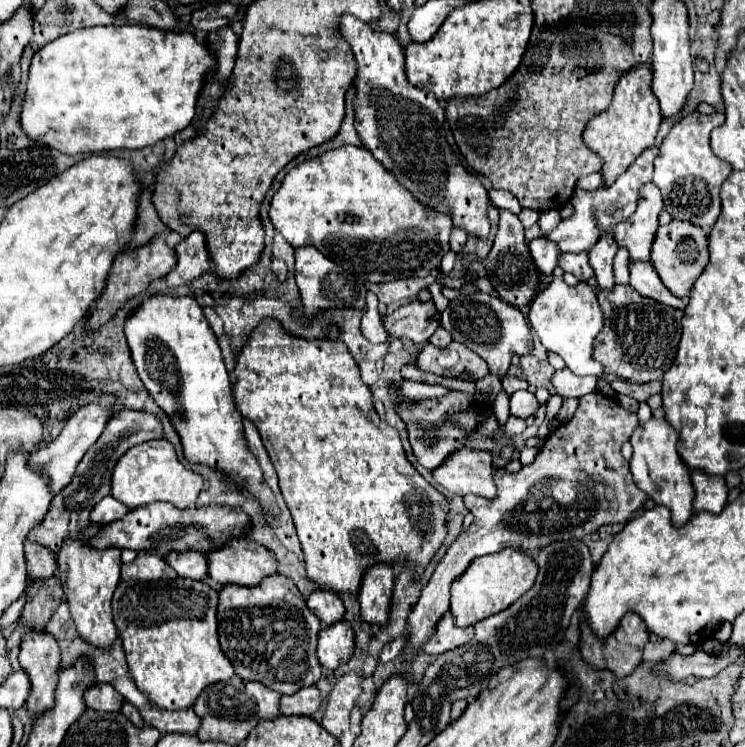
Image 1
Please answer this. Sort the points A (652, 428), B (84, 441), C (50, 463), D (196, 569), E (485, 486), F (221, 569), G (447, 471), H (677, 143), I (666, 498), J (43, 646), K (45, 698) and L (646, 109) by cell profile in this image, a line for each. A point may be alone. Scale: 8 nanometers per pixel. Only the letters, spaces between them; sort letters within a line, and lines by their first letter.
A I
B C
D
E G
F
H
J K
L

